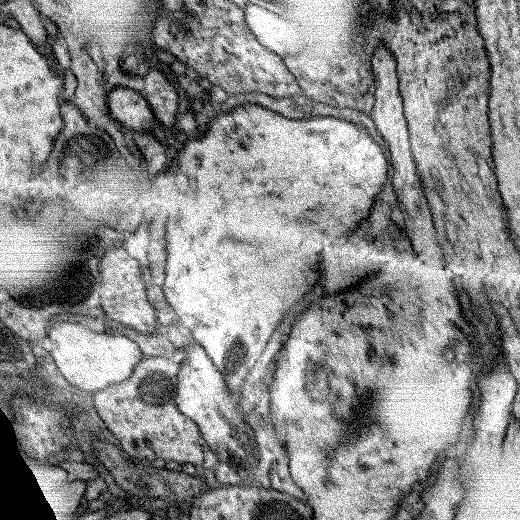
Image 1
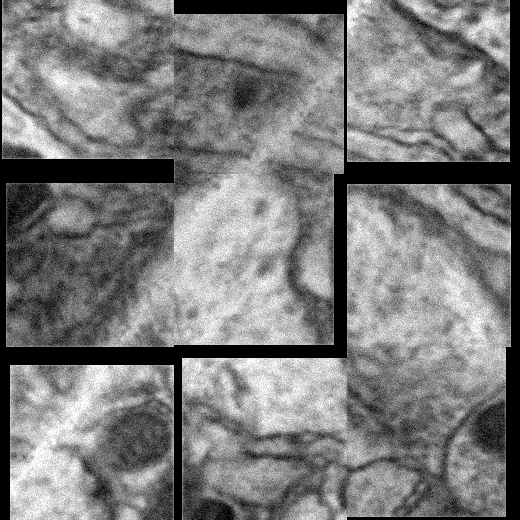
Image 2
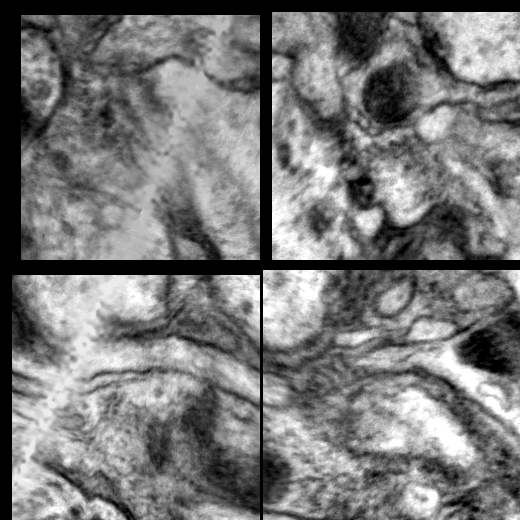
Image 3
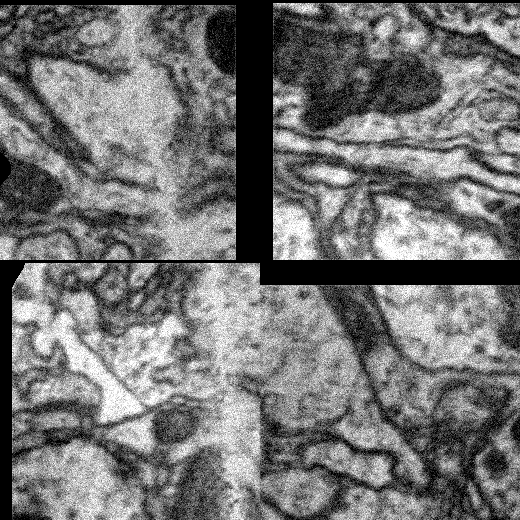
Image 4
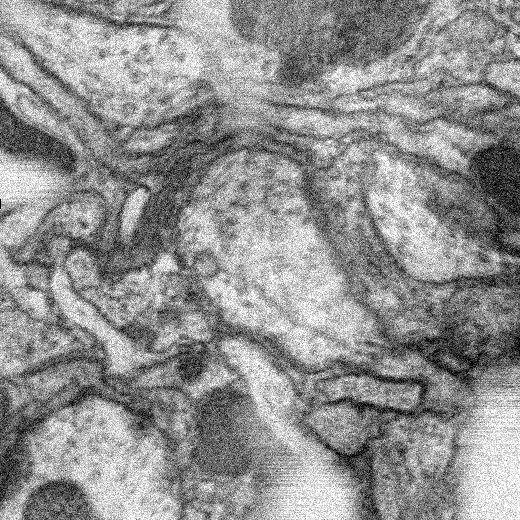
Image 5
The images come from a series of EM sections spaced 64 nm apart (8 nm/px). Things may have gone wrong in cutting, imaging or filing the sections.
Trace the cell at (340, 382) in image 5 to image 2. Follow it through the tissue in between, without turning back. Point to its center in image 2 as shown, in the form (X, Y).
(351, 445)

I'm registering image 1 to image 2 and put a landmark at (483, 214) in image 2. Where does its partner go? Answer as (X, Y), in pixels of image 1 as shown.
(499, 449)

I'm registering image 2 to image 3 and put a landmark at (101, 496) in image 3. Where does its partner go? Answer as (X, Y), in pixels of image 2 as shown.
(438, 31)

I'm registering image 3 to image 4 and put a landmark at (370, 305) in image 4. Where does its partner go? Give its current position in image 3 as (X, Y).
(176, 237)

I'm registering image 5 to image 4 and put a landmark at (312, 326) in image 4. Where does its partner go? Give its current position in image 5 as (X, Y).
(312, 259)

